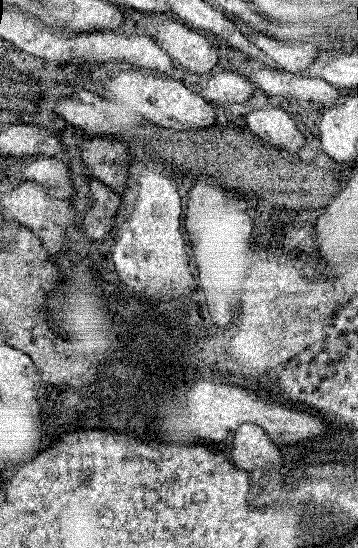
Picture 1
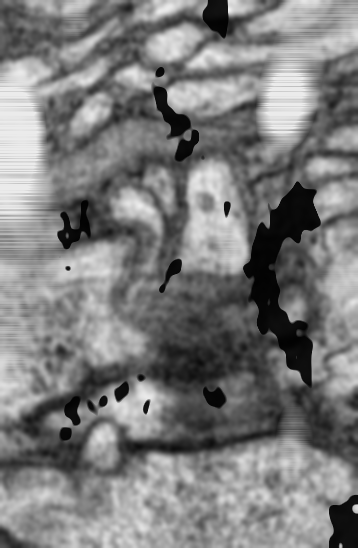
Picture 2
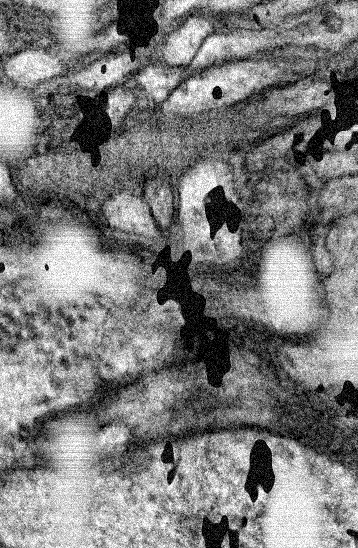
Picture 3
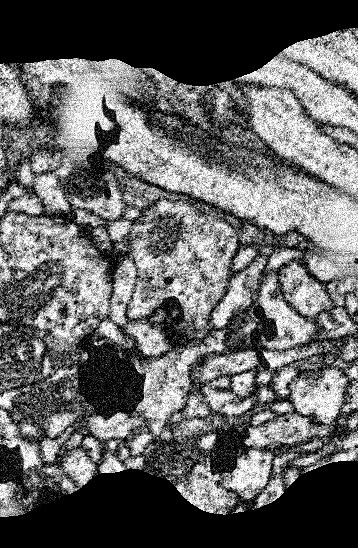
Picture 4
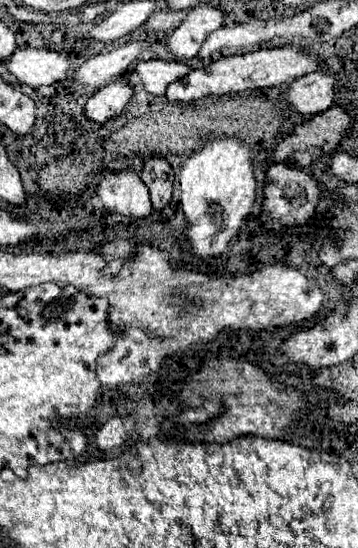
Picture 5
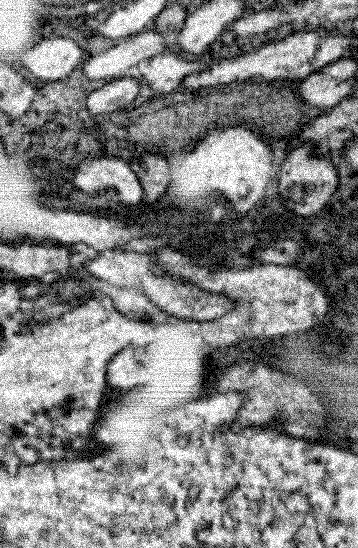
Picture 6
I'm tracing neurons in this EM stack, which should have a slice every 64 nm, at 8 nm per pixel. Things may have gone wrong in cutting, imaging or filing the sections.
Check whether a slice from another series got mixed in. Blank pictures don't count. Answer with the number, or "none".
4

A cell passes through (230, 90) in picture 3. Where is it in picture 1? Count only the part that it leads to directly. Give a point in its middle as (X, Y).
(168, 104)

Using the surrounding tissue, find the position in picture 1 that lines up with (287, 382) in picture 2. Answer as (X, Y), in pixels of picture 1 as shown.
(71, 377)

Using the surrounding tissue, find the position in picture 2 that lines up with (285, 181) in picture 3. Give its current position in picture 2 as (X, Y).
(291, 178)

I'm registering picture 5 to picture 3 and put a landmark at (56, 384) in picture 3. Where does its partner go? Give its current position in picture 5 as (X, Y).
(56, 386)

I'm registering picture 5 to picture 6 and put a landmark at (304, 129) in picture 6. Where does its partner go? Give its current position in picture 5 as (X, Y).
(301, 133)

